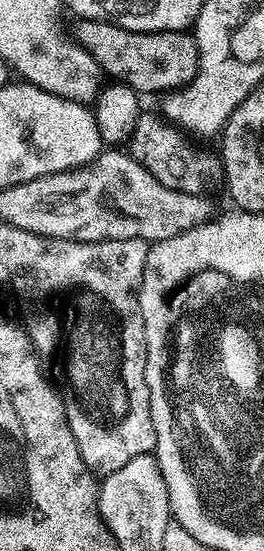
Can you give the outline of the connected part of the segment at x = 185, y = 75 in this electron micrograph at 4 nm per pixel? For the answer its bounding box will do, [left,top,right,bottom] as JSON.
[76,19,200,96]

